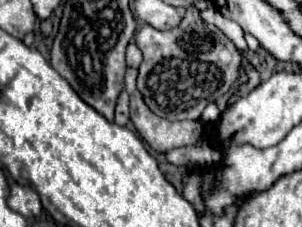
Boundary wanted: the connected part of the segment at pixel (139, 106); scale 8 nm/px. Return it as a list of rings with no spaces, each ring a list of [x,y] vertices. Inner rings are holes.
[[[126,67],[126,93],[130,95],[130,119],[136,125],[138,133],[150,143],[154,151],[166,153],[168,149],[192,145],[202,135],[200,121],[166,121],[154,115],[142,99],[142,93],[136,87],[138,69]]]

